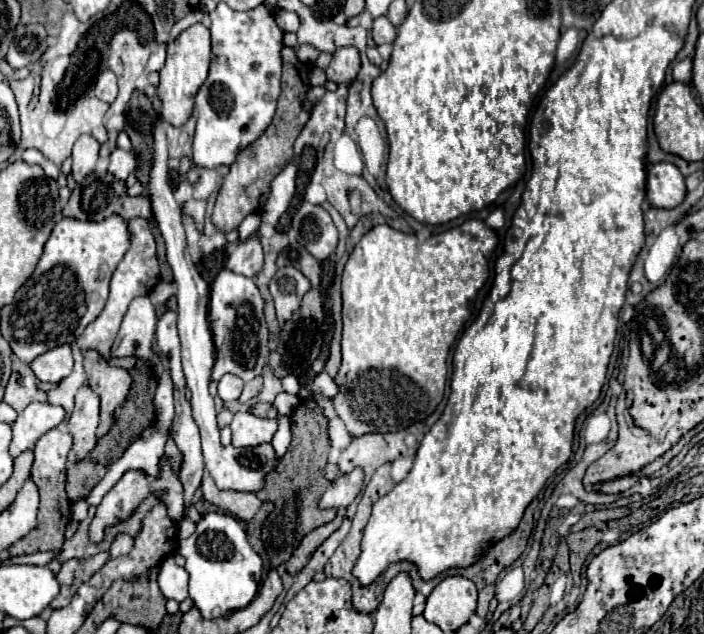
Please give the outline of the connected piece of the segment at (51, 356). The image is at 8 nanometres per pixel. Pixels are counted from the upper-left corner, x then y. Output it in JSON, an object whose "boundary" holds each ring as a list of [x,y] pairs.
{"boundary":[[[62,344],[58,348],[52,348],[44,354],[40,354],[32,364],[34,374],[38,376],[38,380],[42,382],[60,382],[62,378],[66,378],[72,372],[74,360],[70,344]]]}

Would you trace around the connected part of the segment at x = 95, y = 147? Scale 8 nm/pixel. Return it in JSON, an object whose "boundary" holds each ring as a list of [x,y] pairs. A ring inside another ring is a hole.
{"boundary":[[[82,134],[72,150],[72,176],[76,182],[80,182],[84,176],[88,176],[98,160],[100,144],[90,134]]]}

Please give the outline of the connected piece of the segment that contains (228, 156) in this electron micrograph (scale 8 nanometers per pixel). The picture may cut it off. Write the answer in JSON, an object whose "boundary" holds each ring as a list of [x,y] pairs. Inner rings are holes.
{"boundary":[[[218,4],[212,18],[212,62],[206,82],[196,94],[196,134],[192,142],[192,162],[198,168],[218,168],[220,164],[232,164],[236,154],[252,144],[272,122],[276,112],[276,100],[280,96],[280,72],[282,72],[282,30],[274,22],[274,14],[266,6],[256,6],[248,12],[232,10],[228,4]]]}

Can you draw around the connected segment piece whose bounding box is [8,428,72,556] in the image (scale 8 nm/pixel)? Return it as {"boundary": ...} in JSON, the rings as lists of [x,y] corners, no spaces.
{"boundary":[[[58,428],[46,432],[34,448],[34,464],[30,478],[36,482],[36,488],[40,490],[40,510],[38,510],[38,524],[32,528],[24,538],[14,542],[8,552],[12,556],[22,556],[22,554],[34,554],[34,552],[48,552],[48,550],[58,550],[64,542],[64,530],[68,522],[72,520],[70,516],[70,502],[64,492],[64,482],[66,482],[66,454],[72,446],[72,436],[68,432],[62,432]]]}

